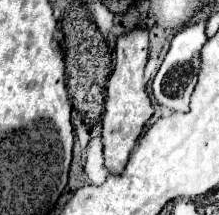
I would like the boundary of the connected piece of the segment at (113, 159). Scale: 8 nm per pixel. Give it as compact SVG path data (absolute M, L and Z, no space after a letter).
M134 27L116 39L116 61L106 85L106 101L102 113L102 143L104 143L104 165L110 173L122 171L128 163L130 151L144 131L146 121L154 115L154 107L144 83L144 65L148 59L148 31Z

